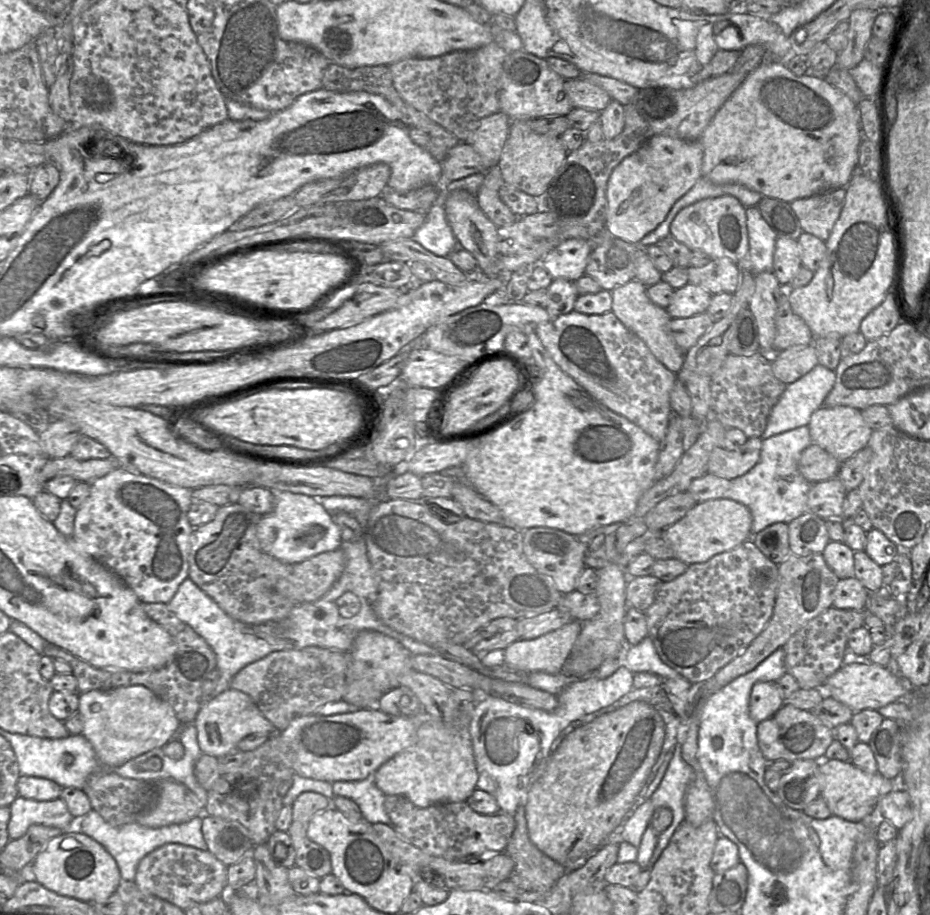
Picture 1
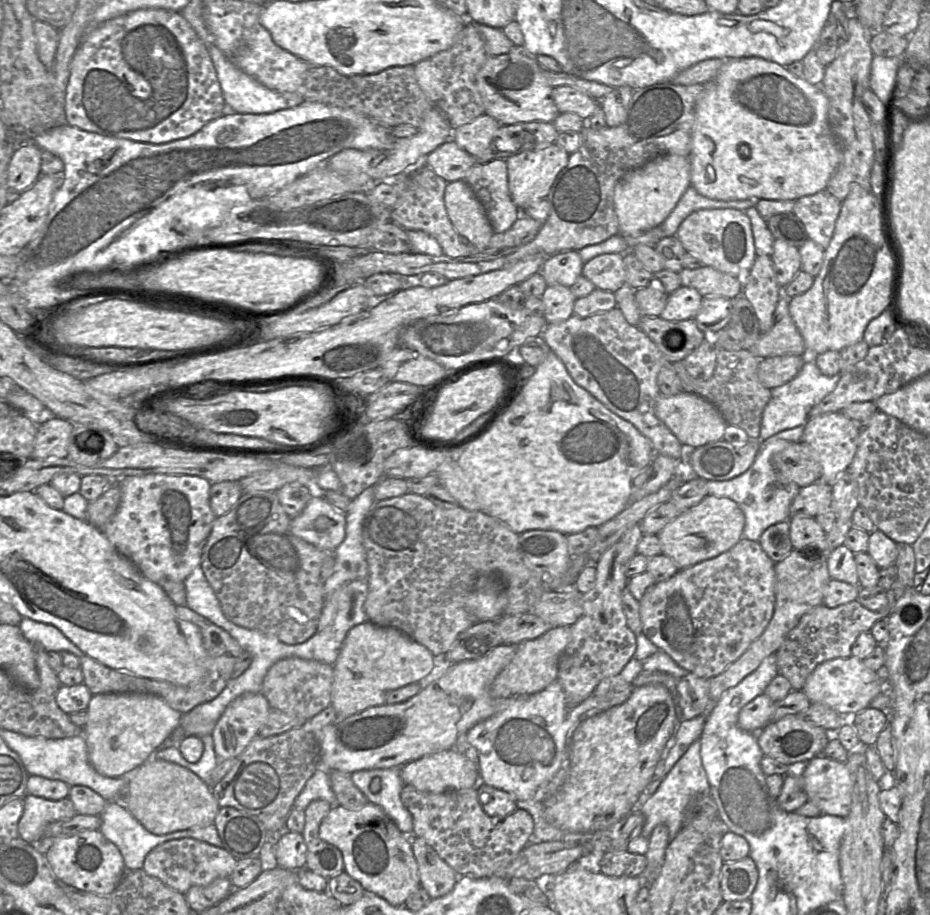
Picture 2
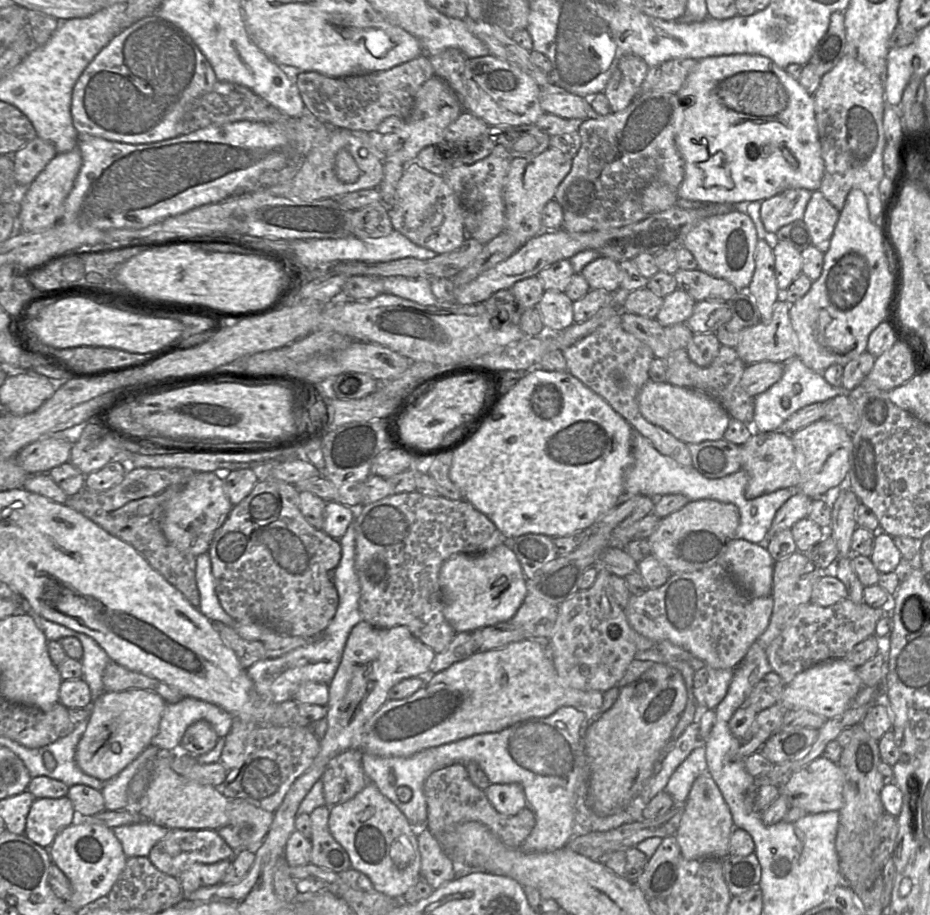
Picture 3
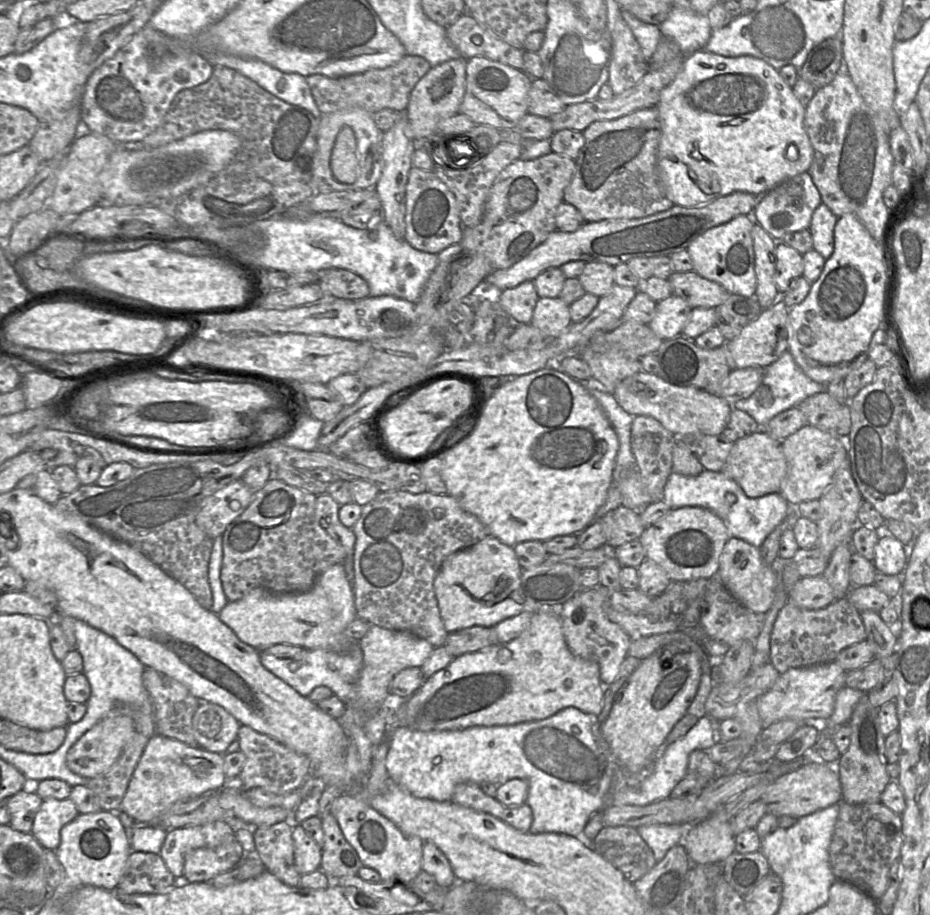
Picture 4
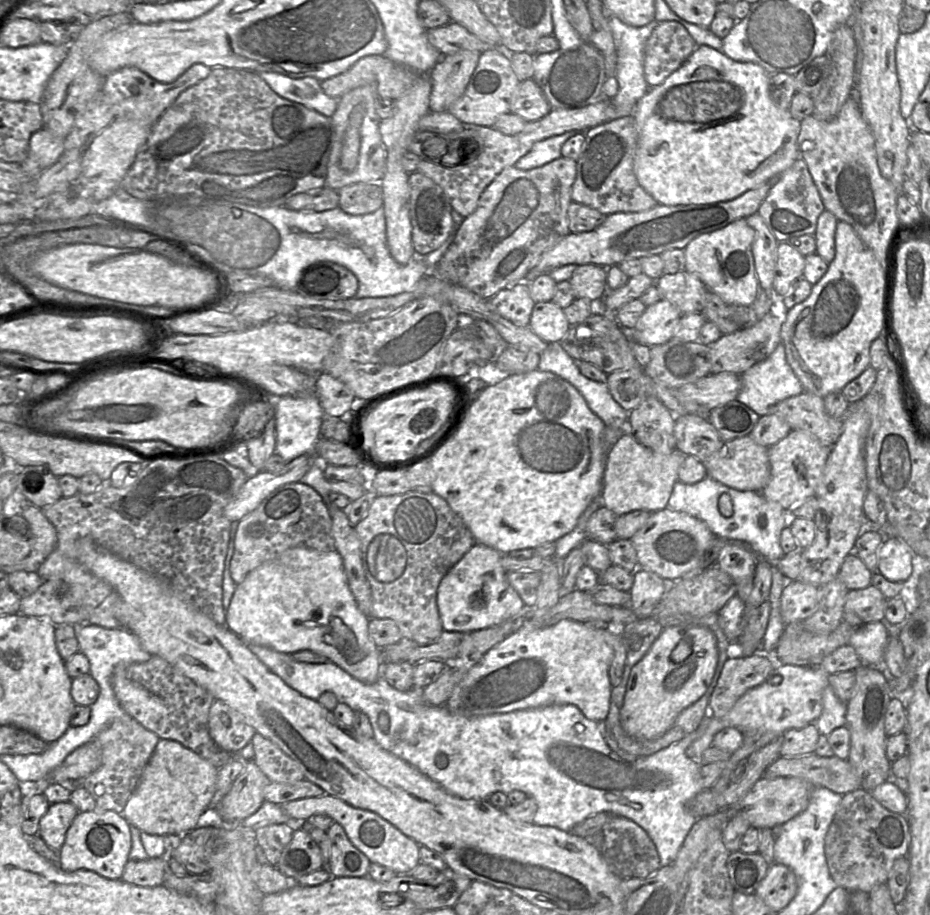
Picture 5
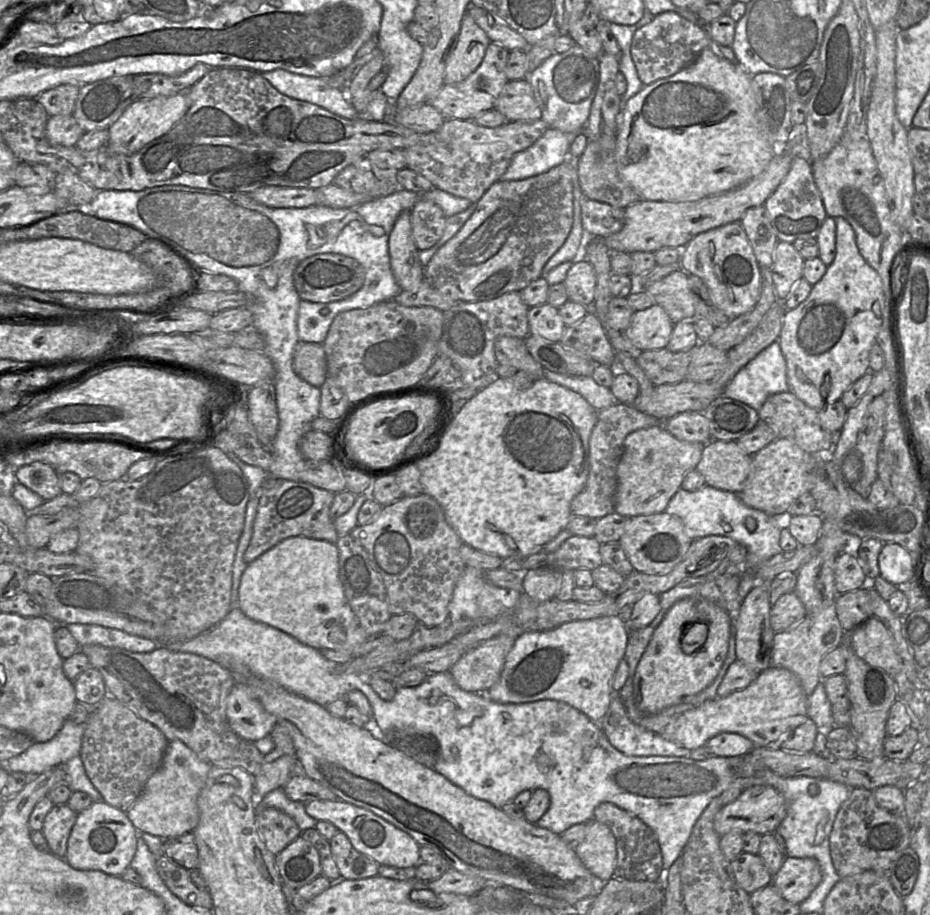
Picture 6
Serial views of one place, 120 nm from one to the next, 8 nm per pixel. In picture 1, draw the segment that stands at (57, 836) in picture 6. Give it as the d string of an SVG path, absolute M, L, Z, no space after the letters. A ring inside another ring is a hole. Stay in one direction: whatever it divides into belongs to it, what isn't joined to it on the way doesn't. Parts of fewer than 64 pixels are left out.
M18 796L9 806L7 830L10 840L21 838L32 825L65 829L74 825L74 817L64 800L36 801Z

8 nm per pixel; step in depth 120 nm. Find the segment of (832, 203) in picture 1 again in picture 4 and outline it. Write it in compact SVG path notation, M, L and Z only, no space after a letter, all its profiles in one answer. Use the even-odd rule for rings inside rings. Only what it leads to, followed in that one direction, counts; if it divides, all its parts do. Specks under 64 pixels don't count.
M822 202L813 212L809 231L812 235L813 249L826 260L834 251L834 228L838 217Z

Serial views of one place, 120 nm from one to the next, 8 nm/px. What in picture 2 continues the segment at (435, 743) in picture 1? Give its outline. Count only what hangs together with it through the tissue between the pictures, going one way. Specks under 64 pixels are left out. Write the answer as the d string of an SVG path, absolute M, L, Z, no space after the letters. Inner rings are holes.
M454 748L403 765L400 776L405 785L435 794L473 788L480 783L478 765Z

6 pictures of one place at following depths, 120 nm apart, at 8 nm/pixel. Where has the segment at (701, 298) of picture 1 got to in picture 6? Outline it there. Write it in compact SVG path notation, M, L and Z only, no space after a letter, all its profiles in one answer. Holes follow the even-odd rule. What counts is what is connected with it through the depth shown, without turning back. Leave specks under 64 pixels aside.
M658 304L634 312L631 322L623 332L642 352L667 348L674 324Z

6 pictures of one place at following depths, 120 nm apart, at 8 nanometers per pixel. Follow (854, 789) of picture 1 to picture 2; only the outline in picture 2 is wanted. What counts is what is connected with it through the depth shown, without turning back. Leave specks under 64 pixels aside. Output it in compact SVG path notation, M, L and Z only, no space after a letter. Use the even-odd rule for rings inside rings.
M816 756L803 766L800 775L808 801L822 814L843 818L849 815L853 783L845 763Z

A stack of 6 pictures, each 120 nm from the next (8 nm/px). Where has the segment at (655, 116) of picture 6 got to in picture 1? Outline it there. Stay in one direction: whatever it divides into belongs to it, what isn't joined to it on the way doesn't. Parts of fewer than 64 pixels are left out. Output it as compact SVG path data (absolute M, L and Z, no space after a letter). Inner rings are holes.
M762 62L733 92L708 124L699 141L703 148L702 177L714 184L735 183L760 193L763 197L780 199L791 203L796 199L809 198L823 191L846 187L857 172L859 147L863 140L861 117L858 104L844 92L832 86L825 78L816 76L796 76L786 65L779 62Z

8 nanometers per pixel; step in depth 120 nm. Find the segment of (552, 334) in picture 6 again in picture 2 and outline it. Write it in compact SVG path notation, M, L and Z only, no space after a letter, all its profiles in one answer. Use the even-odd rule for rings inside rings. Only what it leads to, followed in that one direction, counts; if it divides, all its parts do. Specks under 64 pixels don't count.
M547 286L541 299L547 324L565 321L574 314L574 303L577 298L571 292L570 287Z

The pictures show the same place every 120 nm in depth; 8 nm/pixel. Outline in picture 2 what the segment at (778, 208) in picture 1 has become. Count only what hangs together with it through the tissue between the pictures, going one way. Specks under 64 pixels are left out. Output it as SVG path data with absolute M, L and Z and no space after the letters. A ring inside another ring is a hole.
M793 212L776 214L765 220L776 240L800 248L809 239L803 223Z

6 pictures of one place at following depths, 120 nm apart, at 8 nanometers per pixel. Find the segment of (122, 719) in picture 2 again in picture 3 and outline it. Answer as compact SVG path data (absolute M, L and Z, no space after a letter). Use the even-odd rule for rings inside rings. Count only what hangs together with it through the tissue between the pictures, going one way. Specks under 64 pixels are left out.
M150 690L102 693L89 707L88 725L75 752L77 766L103 782L116 777L151 745L166 704L159 694Z

